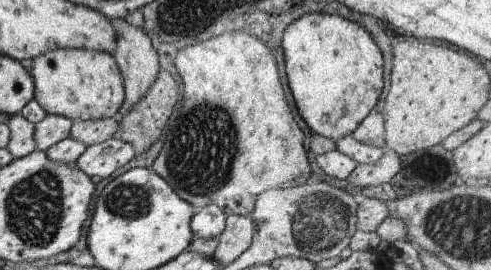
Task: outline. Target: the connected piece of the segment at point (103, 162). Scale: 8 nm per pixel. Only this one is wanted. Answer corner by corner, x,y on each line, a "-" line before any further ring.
114,138
87,146
76,163
91,179
104,180
126,166
134,156
135,150
131,144

